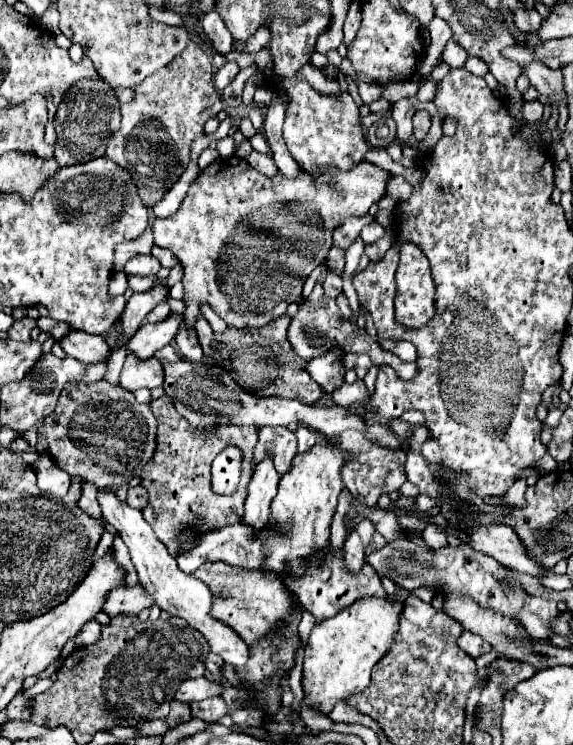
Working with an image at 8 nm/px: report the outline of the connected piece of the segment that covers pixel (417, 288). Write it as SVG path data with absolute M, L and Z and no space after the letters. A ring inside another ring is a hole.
M413 244L401 246L401 260L399 260L395 280L397 280L397 286L399 286L399 292L397 292L397 298L395 298L395 318L397 318L397 322L401 322L407 328L425 326L433 318L433 312L435 312L435 308L433 308L435 286L433 286L429 262L421 254L421 250L417 250L417 246L413 246Z

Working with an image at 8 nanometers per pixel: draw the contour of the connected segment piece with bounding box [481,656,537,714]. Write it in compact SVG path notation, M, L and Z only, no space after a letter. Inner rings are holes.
M499 656L491 668L489 668L489 680L487 686L481 692L481 702L495 706L497 714L501 714L501 702L503 696L519 682L529 680L537 670L525 662L513 662L505 656Z

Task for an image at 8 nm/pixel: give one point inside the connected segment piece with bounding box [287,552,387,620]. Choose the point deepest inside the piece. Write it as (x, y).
(327, 588)

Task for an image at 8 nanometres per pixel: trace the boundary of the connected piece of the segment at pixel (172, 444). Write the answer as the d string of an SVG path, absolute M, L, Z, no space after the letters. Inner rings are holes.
M163 396L163 398L159 398L159 400L155 400L155 402L151 402L151 412L155 414L155 418L157 418L157 446L155 446L155 452L153 452L153 458L141 468L141 472L137 474L139 478L141 478L141 486L147 490L147 494L149 494L149 502L147 502L147 506L145 506L145 510L143 510L143 516L145 516L145 520L153 526L153 532L157 534L157 538L167 546L167 550L173 554L173 546L177 546L177 534L181 534L181 526L185 526L185 524L189 524L189 522L203 522L203 526L215 526L215 528L223 528L225 524L233 524L233 522L239 522L241 520L241 516L244 512L244 503L243 502L243 510L237 510L235 508L235 504L229 504L229 498L245 498L248 495L248 485L247 484L247 494L245 496L239 496L239 492L236 491L231 496L222 496L221 494L215 494L213 490L211 490L211 462L213 462L213 458L217 456L217 452L213 450L213 440L207 436L205 438L205 434L203 432L199 432L199 430L195 430L195 428L191 428L189 426L189 422L183 418L183 416L179 416L179 414L173 414L173 402L171 402L171 398L169 396Z

